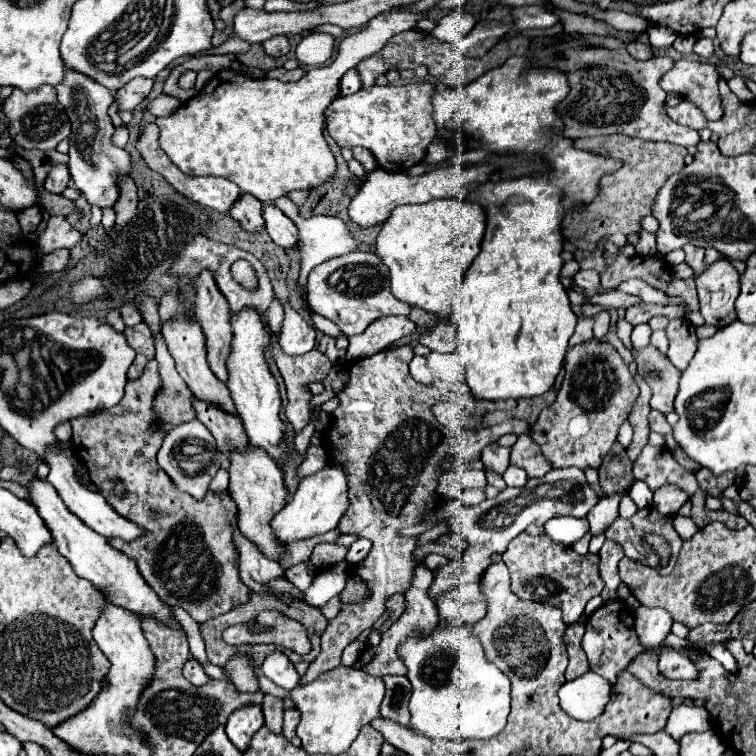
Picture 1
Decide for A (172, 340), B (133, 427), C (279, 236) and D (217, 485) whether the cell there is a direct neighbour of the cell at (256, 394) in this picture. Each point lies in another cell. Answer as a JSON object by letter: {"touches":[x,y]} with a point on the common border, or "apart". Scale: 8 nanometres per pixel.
{"A":{"touches":[232,399]},"B":"apart","C":"apart","D":"apart"}

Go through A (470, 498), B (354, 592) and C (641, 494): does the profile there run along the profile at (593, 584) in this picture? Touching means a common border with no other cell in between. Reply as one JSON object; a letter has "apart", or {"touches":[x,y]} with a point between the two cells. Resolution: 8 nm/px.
{"A":"apart","B":"apart","C":"apart"}

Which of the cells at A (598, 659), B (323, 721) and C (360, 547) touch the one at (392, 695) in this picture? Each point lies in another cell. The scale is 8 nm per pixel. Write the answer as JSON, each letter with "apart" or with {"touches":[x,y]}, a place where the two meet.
{"A":"apart","B":{"touches":[383,697]},"C":"apart"}

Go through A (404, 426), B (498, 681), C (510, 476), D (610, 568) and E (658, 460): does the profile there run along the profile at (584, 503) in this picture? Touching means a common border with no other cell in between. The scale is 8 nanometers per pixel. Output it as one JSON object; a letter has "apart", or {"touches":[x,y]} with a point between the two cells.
{"A":{"touches":[427,510]},"B":{"touches":[454,587]},"C":{"touches":[519,487]},"D":"apart","E":"apart"}

